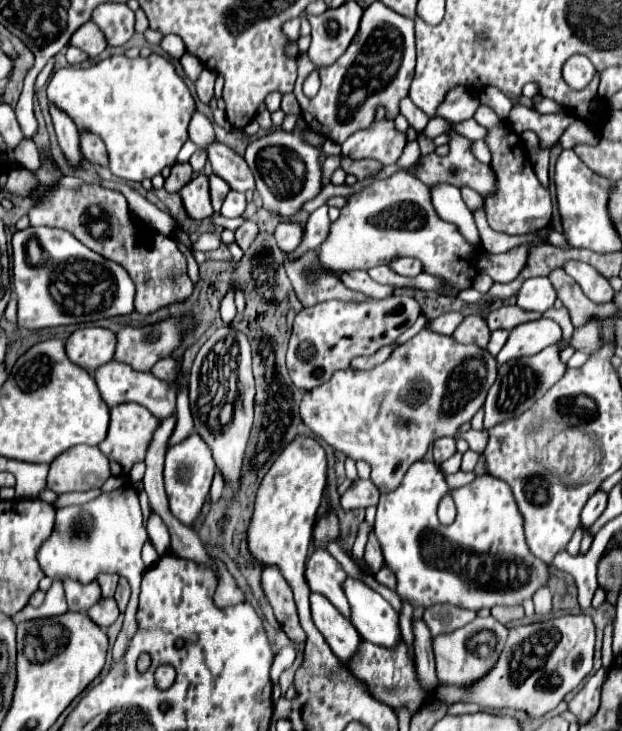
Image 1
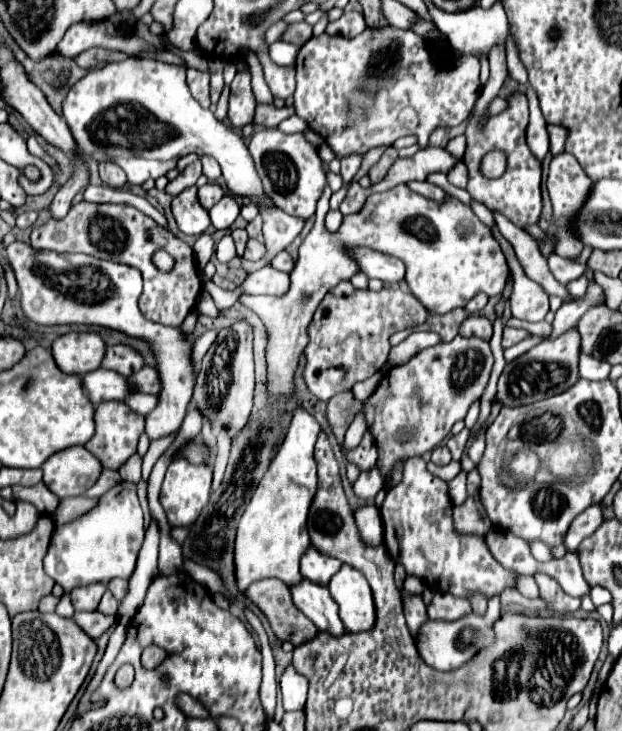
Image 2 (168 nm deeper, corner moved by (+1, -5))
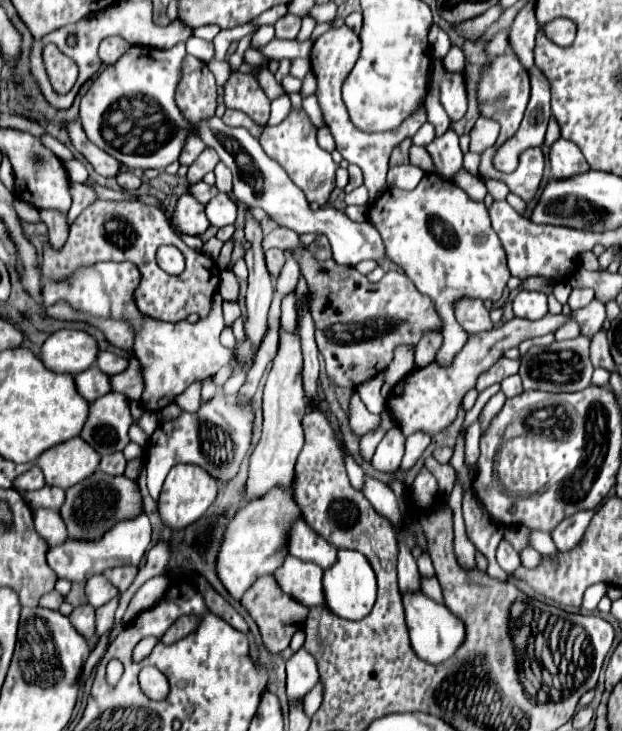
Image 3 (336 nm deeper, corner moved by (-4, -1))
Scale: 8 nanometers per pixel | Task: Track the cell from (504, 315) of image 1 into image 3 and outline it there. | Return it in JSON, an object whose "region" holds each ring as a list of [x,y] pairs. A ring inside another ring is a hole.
{"region":[[[568,322],[554,336],[556,336],[556,340],[570,340],[570,338],[576,338],[578,334],[580,334],[580,326],[576,322]]]}

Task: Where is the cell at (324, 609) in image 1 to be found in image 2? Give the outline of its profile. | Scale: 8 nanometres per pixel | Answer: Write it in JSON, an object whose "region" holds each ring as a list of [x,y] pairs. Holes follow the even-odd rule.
{"region":[[[301,580],[299,584],[291,586],[291,596],[295,606],[311,618],[311,622],[317,626],[317,630],[323,630],[333,636],[347,634],[339,614],[337,604],[333,602],[329,590],[325,586],[313,584],[309,580]]]}

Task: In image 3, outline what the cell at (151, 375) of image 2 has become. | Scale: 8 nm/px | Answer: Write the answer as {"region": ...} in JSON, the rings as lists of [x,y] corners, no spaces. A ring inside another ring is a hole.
{"region":[[[132,358],[124,372],[120,372],[116,376],[110,376],[110,386],[112,386],[114,392],[120,392],[120,394],[124,394],[130,400],[140,400],[142,390],[144,390],[140,364]]]}

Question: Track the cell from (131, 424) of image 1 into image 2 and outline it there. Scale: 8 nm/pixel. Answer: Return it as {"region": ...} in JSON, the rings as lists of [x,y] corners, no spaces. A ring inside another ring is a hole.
{"region":[[[103,402],[95,408],[95,436],[85,444],[85,448],[103,464],[103,468],[119,470],[127,458],[137,452],[139,436],[145,432],[145,416],[133,412],[125,402]]]}

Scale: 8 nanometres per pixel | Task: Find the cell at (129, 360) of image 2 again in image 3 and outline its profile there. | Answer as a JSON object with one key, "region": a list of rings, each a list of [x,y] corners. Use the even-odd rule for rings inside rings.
{"region":[[[100,352],[100,354],[96,356],[94,366],[96,366],[98,370],[102,370],[104,374],[114,376],[114,374],[120,374],[122,370],[126,370],[128,360],[122,358],[122,356],[116,356],[116,354],[112,354],[112,352]]]}

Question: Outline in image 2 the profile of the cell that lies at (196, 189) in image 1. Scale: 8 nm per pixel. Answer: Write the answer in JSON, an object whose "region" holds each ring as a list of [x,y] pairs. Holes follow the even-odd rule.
{"region":[[[197,186],[185,188],[179,196],[175,196],[171,202],[171,210],[183,234],[199,236],[209,228],[209,212],[197,198]]]}

